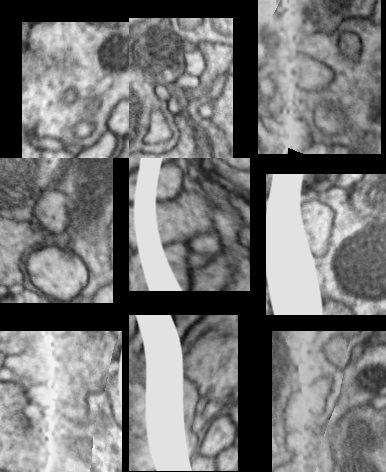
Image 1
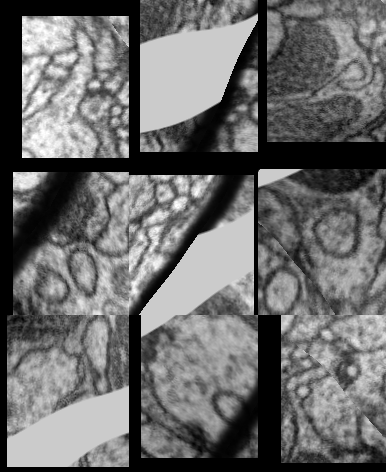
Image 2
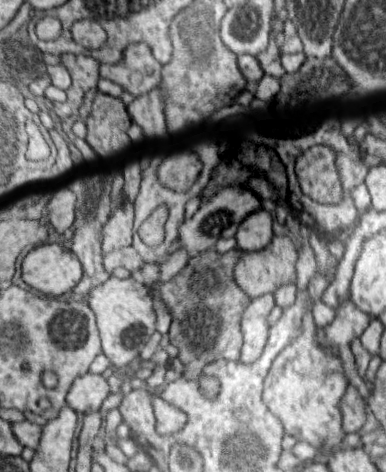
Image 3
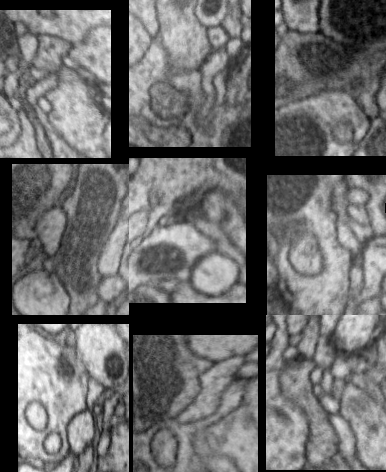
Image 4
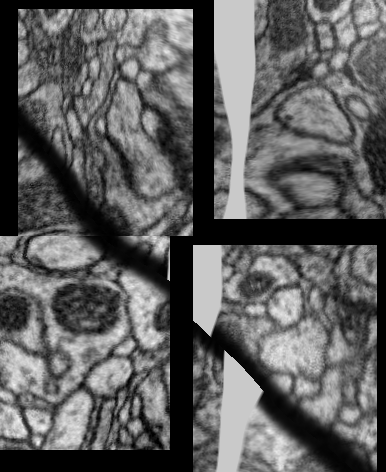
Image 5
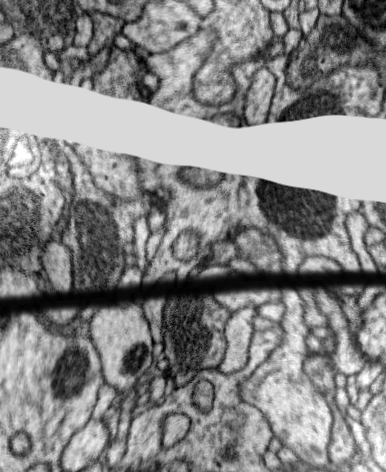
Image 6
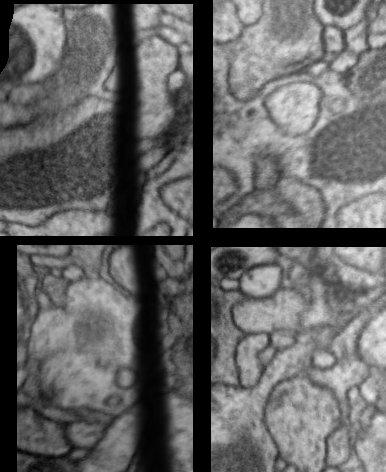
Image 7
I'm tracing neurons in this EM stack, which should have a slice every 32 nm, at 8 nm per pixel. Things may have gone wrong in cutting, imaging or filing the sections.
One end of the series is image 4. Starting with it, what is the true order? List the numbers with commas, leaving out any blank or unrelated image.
4, 2, 6, 1, 3, 7, 5

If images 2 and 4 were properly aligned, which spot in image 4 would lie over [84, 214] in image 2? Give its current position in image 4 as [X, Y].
[171, 393]

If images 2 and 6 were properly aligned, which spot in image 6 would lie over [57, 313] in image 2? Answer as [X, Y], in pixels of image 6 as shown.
[180, 449]

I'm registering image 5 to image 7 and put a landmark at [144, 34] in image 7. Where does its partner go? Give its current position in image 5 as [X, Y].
[111, 84]

